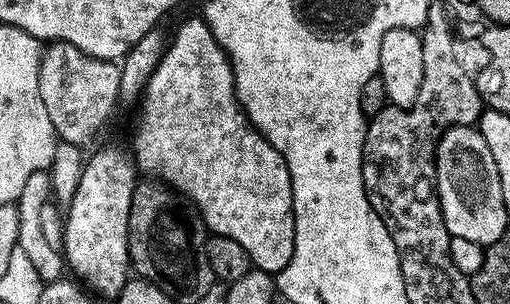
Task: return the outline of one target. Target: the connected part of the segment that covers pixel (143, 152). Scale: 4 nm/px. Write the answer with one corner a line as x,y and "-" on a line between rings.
203,19
187,20
176,30
175,41
172,44
170,41
166,45
157,70
153,70
153,74
147,83
147,89
144,90
141,99
138,101
138,108
139,121
135,124
135,137
132,138
131,144
129,143
136,169
144,177
154,178
174,188
176,192
186,197
194,207
199,209
199,215
202,216
204,225
214,235
233,238
233,242
238,242
239,245
245,246
252,265
258,271
278,274
281,270
285,270
285,266
289,266
289,258
293,258
293,250
295,249
295,211
293,210
293,190
291,189
287,163
283,155
248,122
238,98
235,97
235,79
233,78
231,62
227,59
223,48
217,42
217,38
213,38
209,26

